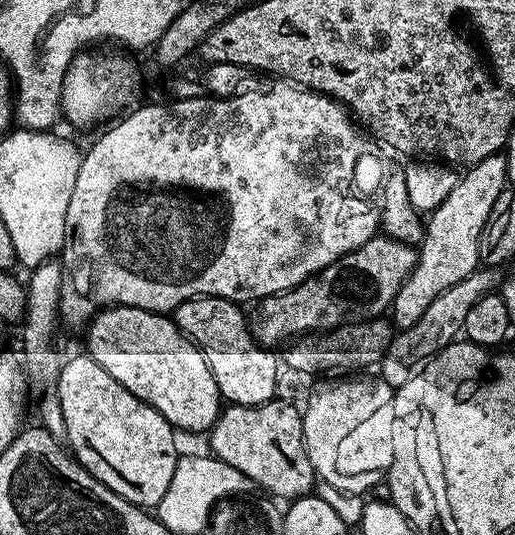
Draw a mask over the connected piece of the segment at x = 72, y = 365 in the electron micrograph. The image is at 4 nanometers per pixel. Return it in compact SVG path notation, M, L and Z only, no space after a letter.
M88 355L63 360L57 387L60 411L64 411L65 440L74 460L125 501L139 507L158 506L180 456L174 442L174 426L167 423L160 411L120 387Z

